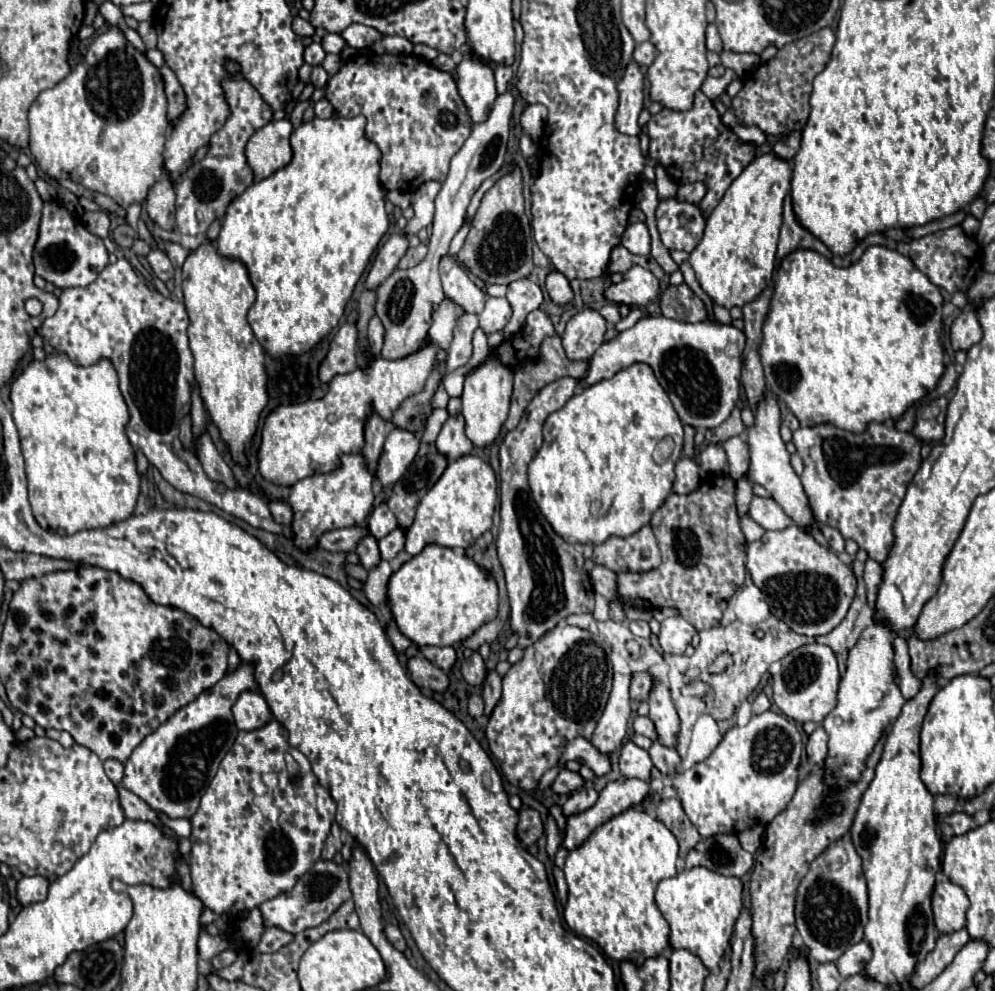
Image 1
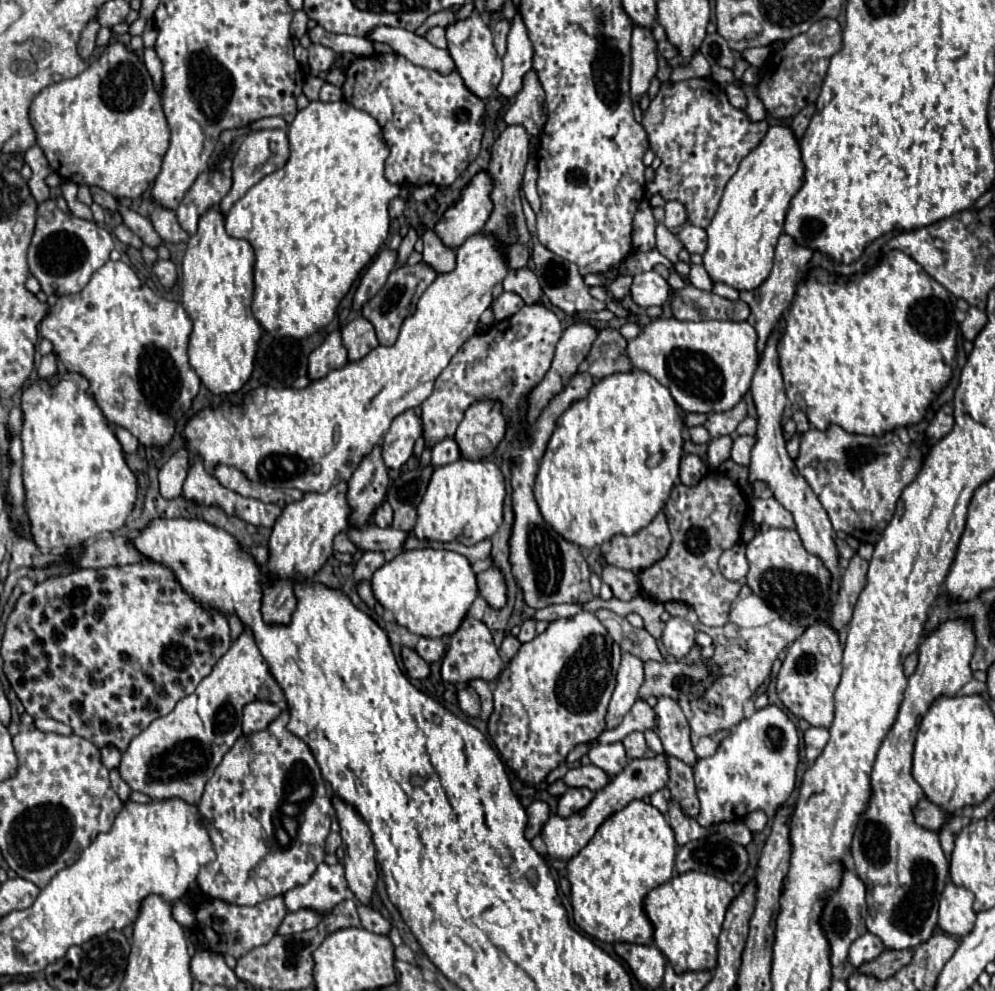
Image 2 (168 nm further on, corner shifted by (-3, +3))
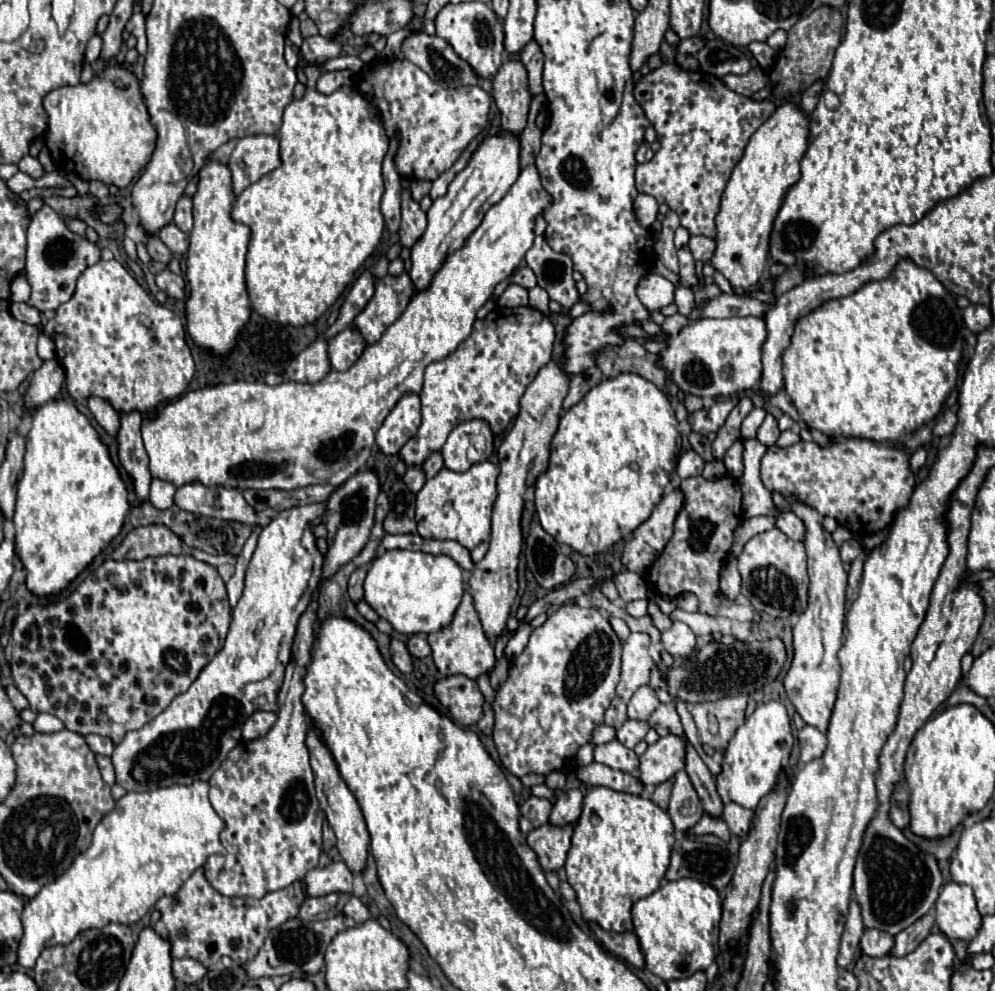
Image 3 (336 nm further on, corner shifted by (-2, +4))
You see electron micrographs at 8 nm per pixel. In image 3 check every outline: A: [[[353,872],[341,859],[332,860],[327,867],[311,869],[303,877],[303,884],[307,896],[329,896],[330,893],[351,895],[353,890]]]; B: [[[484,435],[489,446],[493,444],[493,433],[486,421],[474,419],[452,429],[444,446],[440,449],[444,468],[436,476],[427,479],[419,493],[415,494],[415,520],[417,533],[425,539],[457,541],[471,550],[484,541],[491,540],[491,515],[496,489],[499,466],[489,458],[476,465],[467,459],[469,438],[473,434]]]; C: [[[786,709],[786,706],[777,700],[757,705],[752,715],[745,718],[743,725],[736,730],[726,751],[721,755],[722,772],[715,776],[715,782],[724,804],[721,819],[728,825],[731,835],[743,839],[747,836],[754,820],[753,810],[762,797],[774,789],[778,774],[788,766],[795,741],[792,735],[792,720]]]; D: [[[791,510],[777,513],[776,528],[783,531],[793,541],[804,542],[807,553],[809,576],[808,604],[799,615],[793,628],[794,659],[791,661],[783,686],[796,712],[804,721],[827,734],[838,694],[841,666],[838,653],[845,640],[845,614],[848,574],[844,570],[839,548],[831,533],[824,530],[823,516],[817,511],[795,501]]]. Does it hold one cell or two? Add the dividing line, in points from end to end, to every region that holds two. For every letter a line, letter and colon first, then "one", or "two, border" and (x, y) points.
A: one
B: two, border (472, 464), (462, 472), (444, 468)
C: two, border (724, 804), (732, 801), (752, 810)
D: two, border (790, 510), (803, 522), (805, 527), (804, 541)

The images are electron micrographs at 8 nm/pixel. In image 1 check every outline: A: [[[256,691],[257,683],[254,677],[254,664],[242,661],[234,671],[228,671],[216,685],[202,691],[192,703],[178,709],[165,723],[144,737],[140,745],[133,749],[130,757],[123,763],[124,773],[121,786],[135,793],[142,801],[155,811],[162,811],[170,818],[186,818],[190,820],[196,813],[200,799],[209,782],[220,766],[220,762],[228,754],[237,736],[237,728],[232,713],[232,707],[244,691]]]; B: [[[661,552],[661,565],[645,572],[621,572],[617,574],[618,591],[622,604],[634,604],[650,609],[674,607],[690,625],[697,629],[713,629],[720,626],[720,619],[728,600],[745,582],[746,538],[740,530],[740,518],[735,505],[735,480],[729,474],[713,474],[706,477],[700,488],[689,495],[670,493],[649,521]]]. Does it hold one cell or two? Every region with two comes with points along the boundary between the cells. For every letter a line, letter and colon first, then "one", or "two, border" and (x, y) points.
A: one
B: one

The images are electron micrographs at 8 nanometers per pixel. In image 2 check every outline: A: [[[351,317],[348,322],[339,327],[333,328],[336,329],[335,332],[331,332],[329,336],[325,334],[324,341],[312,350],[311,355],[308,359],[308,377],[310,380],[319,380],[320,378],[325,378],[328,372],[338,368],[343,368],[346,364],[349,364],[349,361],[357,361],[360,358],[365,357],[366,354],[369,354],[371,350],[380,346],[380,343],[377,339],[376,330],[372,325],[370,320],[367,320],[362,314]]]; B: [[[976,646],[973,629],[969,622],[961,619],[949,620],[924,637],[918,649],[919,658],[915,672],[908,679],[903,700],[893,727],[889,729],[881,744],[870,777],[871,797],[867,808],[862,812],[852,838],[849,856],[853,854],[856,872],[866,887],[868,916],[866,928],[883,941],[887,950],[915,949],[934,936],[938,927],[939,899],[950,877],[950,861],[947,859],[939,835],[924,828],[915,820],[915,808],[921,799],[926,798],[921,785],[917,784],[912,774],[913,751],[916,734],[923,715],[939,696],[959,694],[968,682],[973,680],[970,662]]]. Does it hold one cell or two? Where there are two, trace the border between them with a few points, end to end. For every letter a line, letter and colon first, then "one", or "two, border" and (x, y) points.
A: two, border (340, 328), (340, 338), (350, 360)
B: one

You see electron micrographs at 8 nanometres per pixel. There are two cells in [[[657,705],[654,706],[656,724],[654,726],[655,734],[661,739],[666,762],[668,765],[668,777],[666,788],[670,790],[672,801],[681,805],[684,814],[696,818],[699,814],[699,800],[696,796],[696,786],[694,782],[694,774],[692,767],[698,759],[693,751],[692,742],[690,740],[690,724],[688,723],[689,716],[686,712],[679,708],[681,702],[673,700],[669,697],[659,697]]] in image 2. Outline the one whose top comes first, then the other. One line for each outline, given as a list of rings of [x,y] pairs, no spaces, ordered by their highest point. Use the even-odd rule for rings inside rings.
[[[659,697],[657,705],[654,706],[656,724],[655,734],[661,739],[664,754],[679,758],[680,761],[687,762],[687,765],[695,765],[698,759],[693,751],[690,740],[689,716],[679,708],[681,702],[669,697]]]
[[[666,756],[668,777],[666,788],[670,790],[672,801],[681,805],[684,814],[696,818],[699,814],[699,800],[696,796],[696,786],[691,765],[679,758]]]

